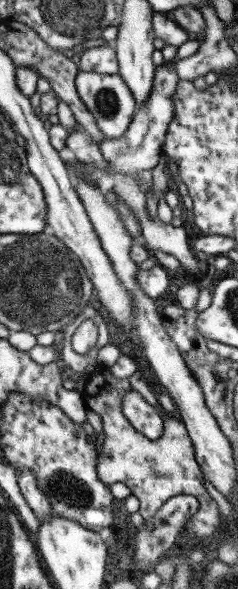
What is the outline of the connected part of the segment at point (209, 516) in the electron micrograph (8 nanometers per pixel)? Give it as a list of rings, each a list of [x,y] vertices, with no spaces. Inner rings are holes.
[[[109,363],[99,364],[95,371],[86,378],[84,386],[84,404],[88,410],[100,415],[103,433],[99,440],[98,478],[110,486],[114,482],[125,482],[131,494],[140,501],[139,512],[144,520],[151,519],[158,509],[177,494],[190,494],[200,503],[199,511],[186,522],[185,531],[203,540],[212,540],[222,534],[222,518],[218,504],[204,487],[203,473],[195,460],[195,451],[185,424],[179,413],[167,413],[160,402],[156,402],[156,394],[152,394],[152,386],[148,386],[148,378],[144,374],[132,374],[130,378],[116,378],[111,373]],[[140,390],[140,395],[148,398],[156,412],[163,420],[163,433],[160,438],[150,440],[137,431],[124,416],[122,399],[130,391]]]

